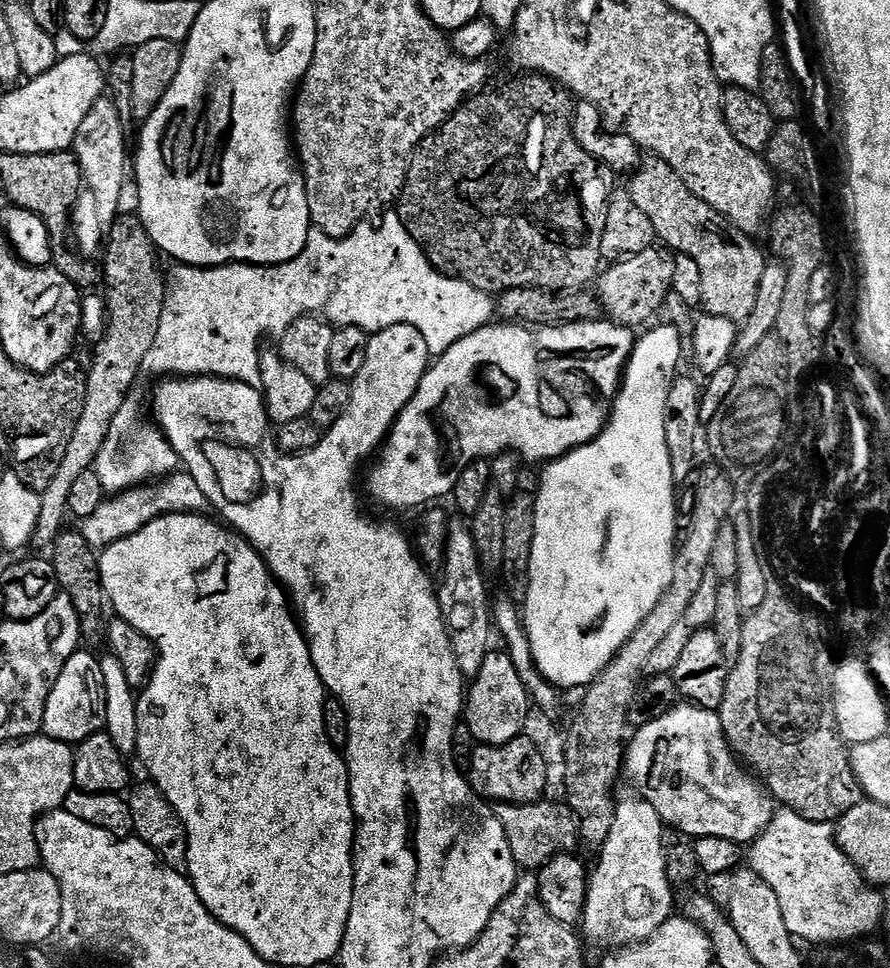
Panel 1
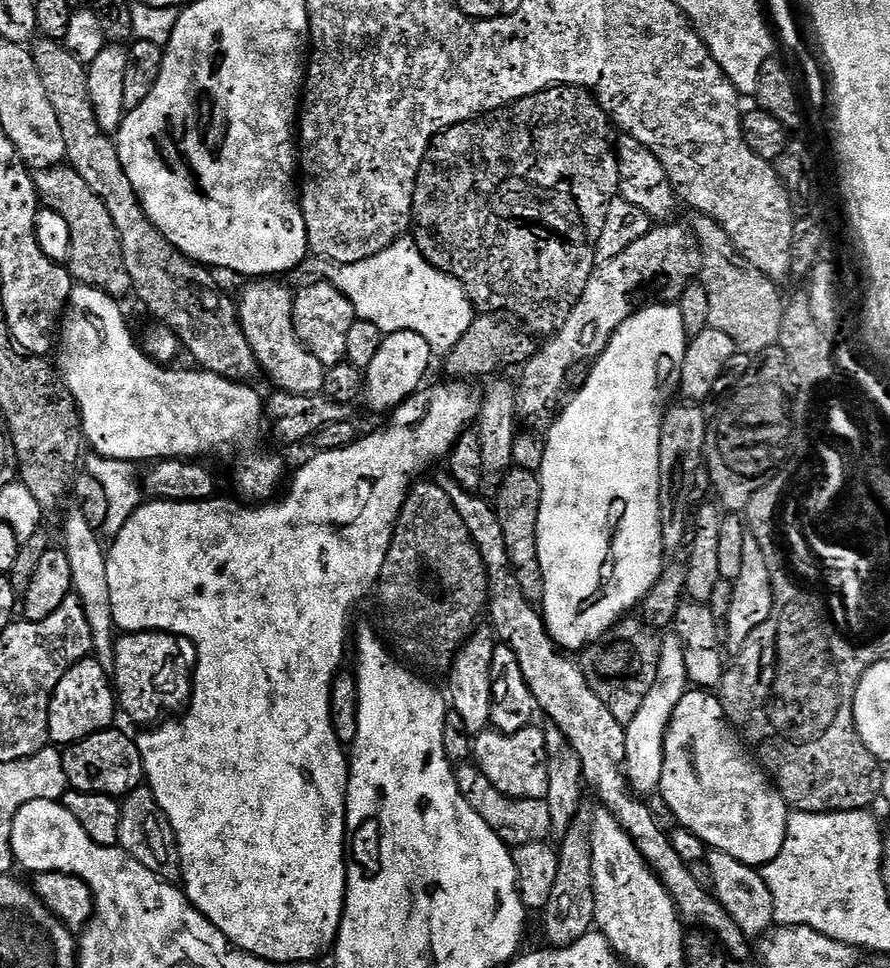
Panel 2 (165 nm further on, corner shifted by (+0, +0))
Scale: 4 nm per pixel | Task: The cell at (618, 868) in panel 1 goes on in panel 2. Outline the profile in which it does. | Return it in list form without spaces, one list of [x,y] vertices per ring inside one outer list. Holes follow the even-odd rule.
[[[675,634],[665,635],[660,641],[660,661],[658,662],[658,678],[654,678],[654,686],[650,686],[650,694],[646,694],[646,702],[638,709],[638,714],[625,727],[626,762],[624,773],[628,776],[628,785],[637,794],[655,793],[662,778],[662,762],[664,761],[664,739],[672,721],[678,702],[682,702],[684,693],[689,691],[686,674],[686,658],[682,654],[682,642]]]

